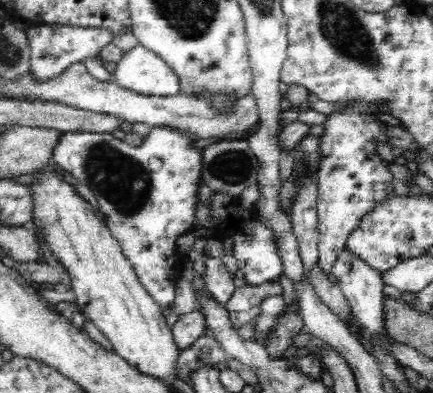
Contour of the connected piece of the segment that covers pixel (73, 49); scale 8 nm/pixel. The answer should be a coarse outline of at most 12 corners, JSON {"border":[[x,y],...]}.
{"border":[[105,28],[26,29],[30,68],[52,80],[112,42]]}

